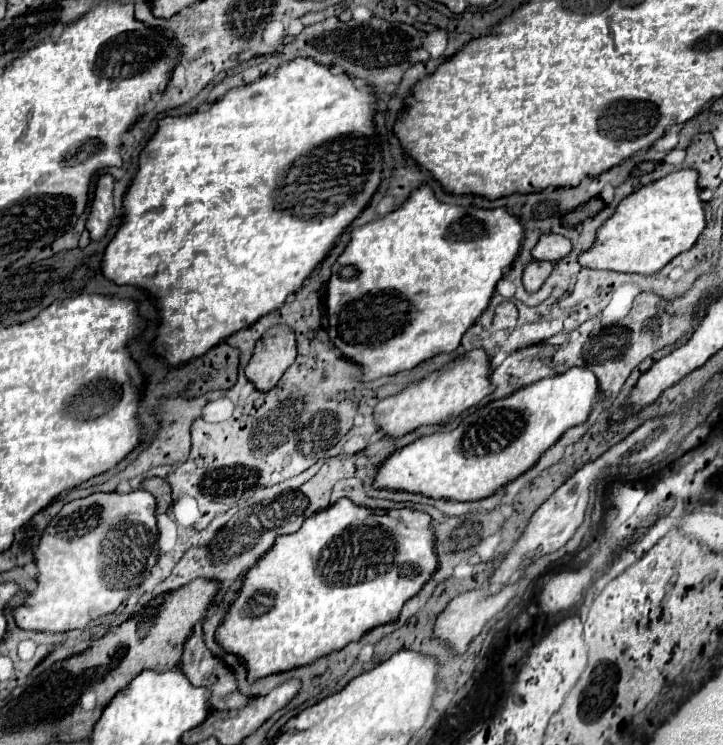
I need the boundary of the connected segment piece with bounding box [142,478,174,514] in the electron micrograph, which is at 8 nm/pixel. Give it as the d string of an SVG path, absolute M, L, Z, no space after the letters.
M146 478L142 482L142 488L156 496L156 500L158 500L158 514L166 514L168 508L174 504L172 488L170 488L170 484L166 480L162 480L162 478Z

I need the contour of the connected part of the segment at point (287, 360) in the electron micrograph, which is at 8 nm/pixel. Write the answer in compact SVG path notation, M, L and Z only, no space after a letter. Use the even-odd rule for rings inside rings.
M278 324L270 328L256 344L254 356L246 366L246 378L256 386L260 392L270 392L282 374L294 364L296 360L296 338L294 332Z

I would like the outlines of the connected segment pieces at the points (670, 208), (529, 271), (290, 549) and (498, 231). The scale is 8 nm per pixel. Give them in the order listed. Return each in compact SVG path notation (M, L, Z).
M678 170L620 202L614 216L600 230L594 246L580 254L578 262L592 270L614 270L626 274L652 276L662 270L674 256L690 250L706 228L706 208L700 198L698 172Z
M532 260L526 268L524 268L524 276L522 276L522 282L524 282L524 288L526 292L538 292L540 286L548 280L548 276L552 274L554 270L554 264L552 262L538 262L538 260Z
M342 498L330 508L316 512L298 532L280 536L274 548L248 570L244 588L240 588L222 626L216 630L216 640L226 652L234 652L246 662L248 680L306 666L360 640L376 626L396 622L402 606L438 570L434 544L436 534L430 514L410 508L368 508Z
M420 186L394 212L390 212L390 214L386 214L386 216L382 216L382 218L378 218L374 222L368 222L368 224L364 224L360 228L354 228L350 232L350 244L346 246L342 256L334 262L332 276L330 276L330 282L328 282L328 296L326 296L326 308L328 310L326 312L328 312L328 334L330 334L332 342L336 344L336 348L342 350L342 354L346 358L362 364L362 368L366 372L366 380L376 380L380 376L398 374L402 370L414 368L422 360L428 360L428 358L432 358L432 356L436 356L440 352L456 350L458 344L460 344L462 334L488 308L490 296L494 294L494 288L496 288L498 280L512 266L512 262L516 260L516 256L520 252L522 238L524 238L524 226L522 226L520 218L510 214L506 208L482 210L482 208L464 208L464 206L456 206L456 204L446 204L446 202L440 202L434 196L434 190L430 186Z

